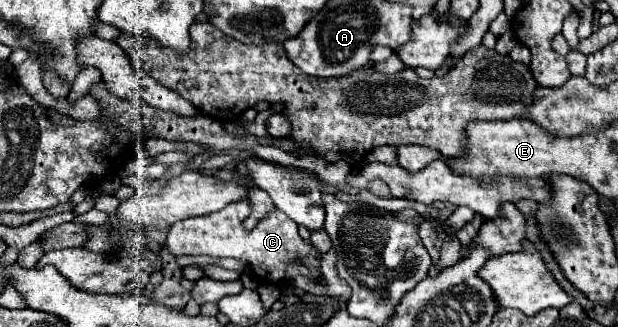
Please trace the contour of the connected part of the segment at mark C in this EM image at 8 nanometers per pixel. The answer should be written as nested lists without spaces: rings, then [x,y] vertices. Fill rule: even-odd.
[[[248,199],[234,201],[226,205],[224,209],[178,221],[168,231],[168,251],[174,255],[210,255],[210,257],[234,257],[240,261],[246,261],[256,277],[264,283],[289,282],[298,275],[308,277],[312,281],[318,281],[322,277],[320,263],[322,263],[322,251],[318,251],[312,241],[306,241],[298,235],[298,227],[292,219],[288,219],[286,213],[280,209],[272,209],[268,217],[258,221],[258,225],[248,233],[242,227],[242,221],[252,213],[252,205]]]

